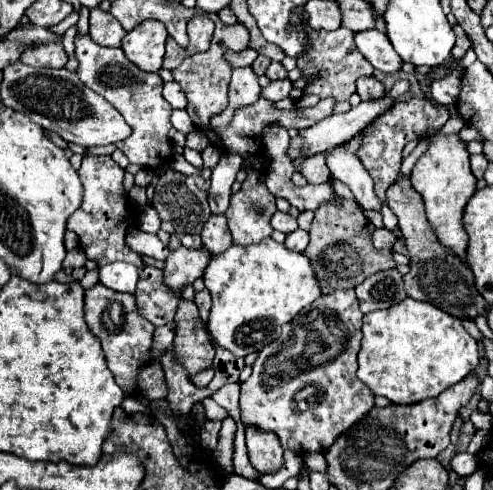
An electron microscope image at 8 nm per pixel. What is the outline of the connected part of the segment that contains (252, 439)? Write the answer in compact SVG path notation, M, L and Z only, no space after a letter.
M246 427L246 445L250 463L260 473L276 473L284 465L282 445L272 431L260 431L258 427Z

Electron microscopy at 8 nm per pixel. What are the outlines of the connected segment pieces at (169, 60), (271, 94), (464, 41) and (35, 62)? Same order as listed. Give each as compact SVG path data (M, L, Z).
M168 37L168 41L166 41L166 55L164 55L164 65L162 65L162 69L168 69L168 71L176 69L176 67L184 61L184 57L186 57L186 51L180 49L178 43L176 43L172 37Z
M284 79L284 81L272 81L268 87L262 89L262 95L264 95L266 99L270 99L270 101L280 101L280 99L284 99L284 97L290 95L292 87L294 87L294 85L292 85L290 79Z
M454 25L454 33L456 33L456 45L454 45L454 49L452 49L452 57L460 59L460 57L462 57L462 55L468 51L470 41L468 41L466 31L464 31L460 25Z
M46 43L46 45L38 45L34 49L24 51L20 61L34 67L34 69L40 69L40 67L60 69L66 65L68 55L66 55L62 43Z

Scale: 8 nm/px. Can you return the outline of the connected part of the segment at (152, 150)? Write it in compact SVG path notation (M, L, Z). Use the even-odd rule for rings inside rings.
M88 35L76 37L76 59L80 63L80 81L116 107L132 127L130 137L126 141L118 141L116 147L130 159L130 163L136 163L142 169L164 169L164 165L172 161L174 143L168 137L172 129L172 105L162 97L162 77L158 73L140 71L132 61L126 59L122 49L100 47Z

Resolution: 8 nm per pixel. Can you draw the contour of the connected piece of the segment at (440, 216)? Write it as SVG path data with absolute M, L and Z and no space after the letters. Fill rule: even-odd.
M428 131L432 135L430 149L416 161L412 169L412 187L422 195L426 205L428 223L432 225L438 241L442 247L450 249L454 255L458 255L466 263L466 247L468 247L468 235L464 229L464 209L470 197L476 193L476 177L470 171L468 151L464 143L458 139L458 135L446 135L440 137L436 131Z

